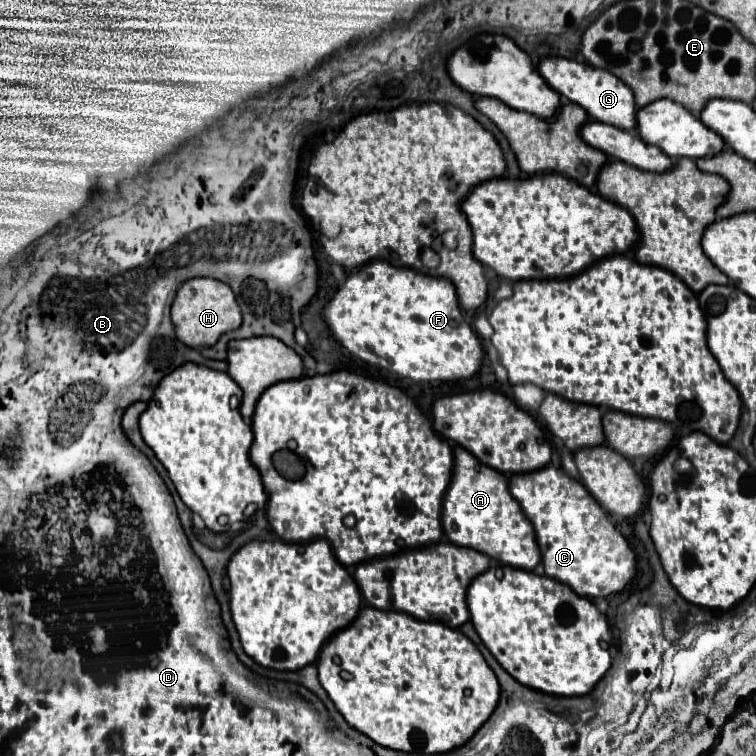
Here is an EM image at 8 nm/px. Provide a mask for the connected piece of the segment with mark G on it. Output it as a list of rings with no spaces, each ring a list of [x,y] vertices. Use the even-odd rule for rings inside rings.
[[[545,58],[539,62],[539,74],[549,82],[549,86],[559,92],[565,100],[579,104],[587,110],[587,114],[605,124],[613,124],[623,130],[633,130],[637,124],[635,120],[635,98],[627,84],[623,84],[617,76],[607,70],[593,68],[589,64],[581,64],[567,58]]]

